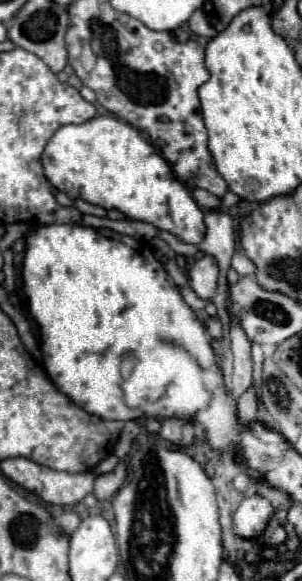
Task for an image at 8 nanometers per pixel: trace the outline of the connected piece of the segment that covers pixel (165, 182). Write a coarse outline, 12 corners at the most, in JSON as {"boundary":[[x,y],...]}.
{"boundary":[[59,128],[47,180],[189,244],[203,212],[137,128]]}

